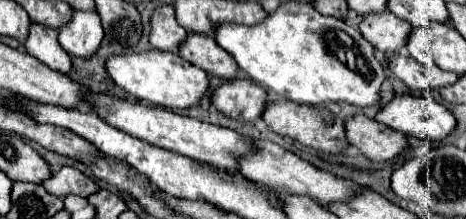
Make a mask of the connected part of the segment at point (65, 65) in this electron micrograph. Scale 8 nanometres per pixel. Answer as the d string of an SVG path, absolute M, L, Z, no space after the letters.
M32 23L30 35L24 43L24 51L28 55L34 55L38 61L42 61L44 65L48 65L54 71L68 73L72 69L70 55L58 43L58 31L52 31L50 27Z

